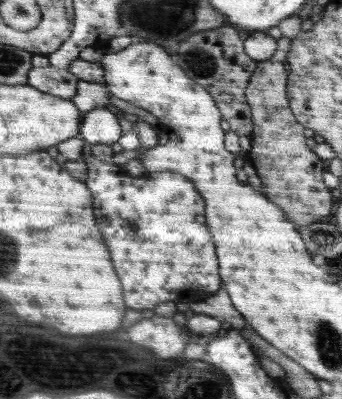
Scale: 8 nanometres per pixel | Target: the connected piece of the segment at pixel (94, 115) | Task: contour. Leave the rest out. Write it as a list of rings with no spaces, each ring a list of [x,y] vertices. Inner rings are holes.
[[[94,108],[84,116],[83,127],[80,128],[80,138],[94,144],[108,144],[111,146],[120,139],[120,127],[116,117],[106,108]]]

